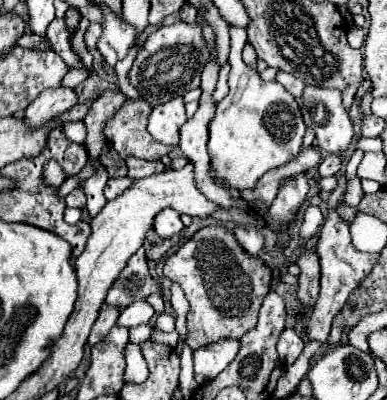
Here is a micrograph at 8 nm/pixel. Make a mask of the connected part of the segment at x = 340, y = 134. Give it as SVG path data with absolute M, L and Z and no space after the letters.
M306 86L302 114L306 126L314 130L322 152L344 154L348 150L354 130L338 90Z

